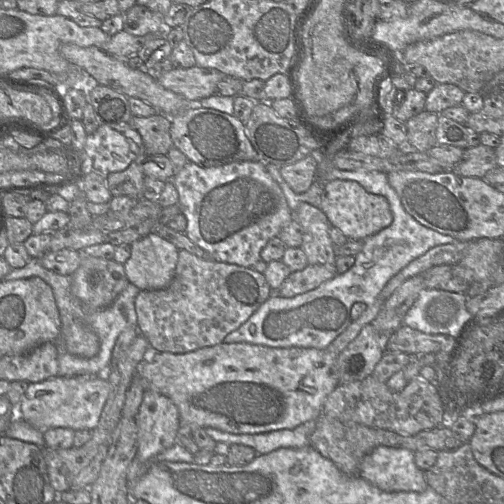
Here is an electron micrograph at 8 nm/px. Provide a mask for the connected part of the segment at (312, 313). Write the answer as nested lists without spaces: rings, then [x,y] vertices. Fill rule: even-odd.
[[[265,163],[265,167],[283,191],[292,212],[301,203],[308,203],[319,208],[323,184],[340,179],[355,181],[367,192],[385,197],[389,203],[393,221],[388,227],[363,240],[363,249],[355,256],[355,263],[347,272],[336,274],[317,288],[292,298],[284,298],[274,292],[244,324],[224,338],[225,343],[245,342],[276,348],[327,349],[352,322],[350,312],[354,303],[373,305],[387,283],[413,260],[435,246],[459,242],[452,236],[423,226],[408,214],[397,192],[389,184],[386,173],[326,168],[318,171],[317,180],[306,192],[297,194],[280,175],[280,168],[270,163]]]

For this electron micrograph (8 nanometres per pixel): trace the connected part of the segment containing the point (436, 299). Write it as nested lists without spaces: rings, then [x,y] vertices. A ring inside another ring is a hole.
[[[423,289],[403,319],[403,325],[425,334],[461,337],[474,319],[466,309],[466,294]]]

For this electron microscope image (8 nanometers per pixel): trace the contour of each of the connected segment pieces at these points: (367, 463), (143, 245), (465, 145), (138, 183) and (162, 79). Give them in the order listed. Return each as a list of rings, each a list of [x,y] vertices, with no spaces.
[[[378,446],[364,456],[359,476],[385,492],[424,492],[428,483],[425,471],[414,460],[414,452],[406,448]]]
[[[148,233],[131,244],[131,255],[123,264],[128,281],[140,290],[168,287],[175,275],[178,248],[168,240]]]
[[[442,114],[438,116],[436,139],[437,145],[453,145],[464,150],[481,144],[479,133]]]
[[[136,159],[125,170],[107,175],[107,187],[112,196],[128,196],[141,200],[144,192],[144,174],[141,170],[142,159]]]
[[[196,65],[191,68],[175,67],[162,75],[154,76],[165,89],[188,101],[199,101],[216,94],[218,83],[224,77],[229,77],[216,69]]]

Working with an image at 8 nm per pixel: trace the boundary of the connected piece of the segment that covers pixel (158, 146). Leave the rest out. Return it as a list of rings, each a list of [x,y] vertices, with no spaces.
[[[161,113],[149,117],[133,116],[129,125],[142,138],[146,155],[167,155],[174,146],[170,135],[171,118]]]

